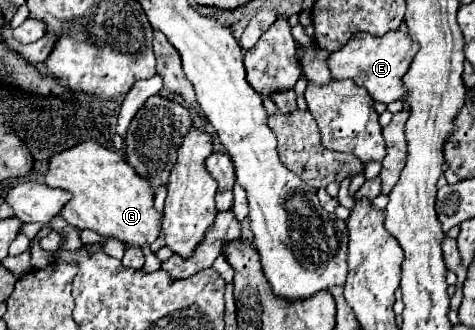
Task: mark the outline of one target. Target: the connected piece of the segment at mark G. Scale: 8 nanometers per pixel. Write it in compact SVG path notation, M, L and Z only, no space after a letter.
M94 141L52 155L46 185L66 189L74 195L60 215L78 229L92 229L102 237L112 237L132 247L150 245L160 235L162 215L154 209L152 185L144 177L138 177L124 155Z

